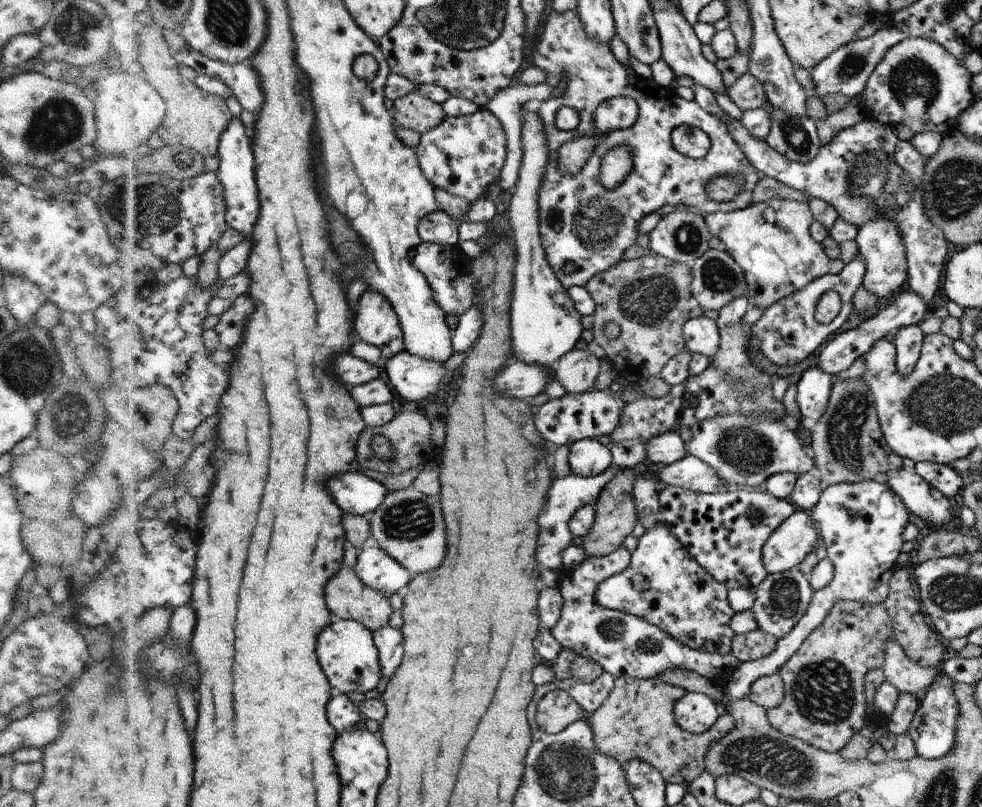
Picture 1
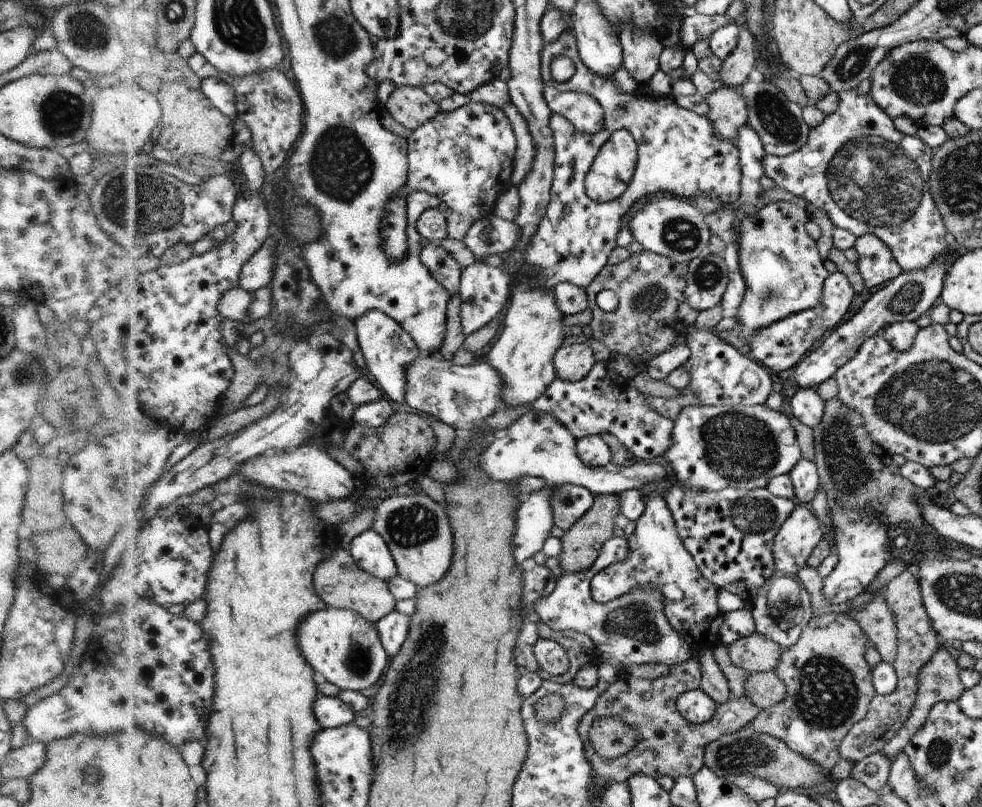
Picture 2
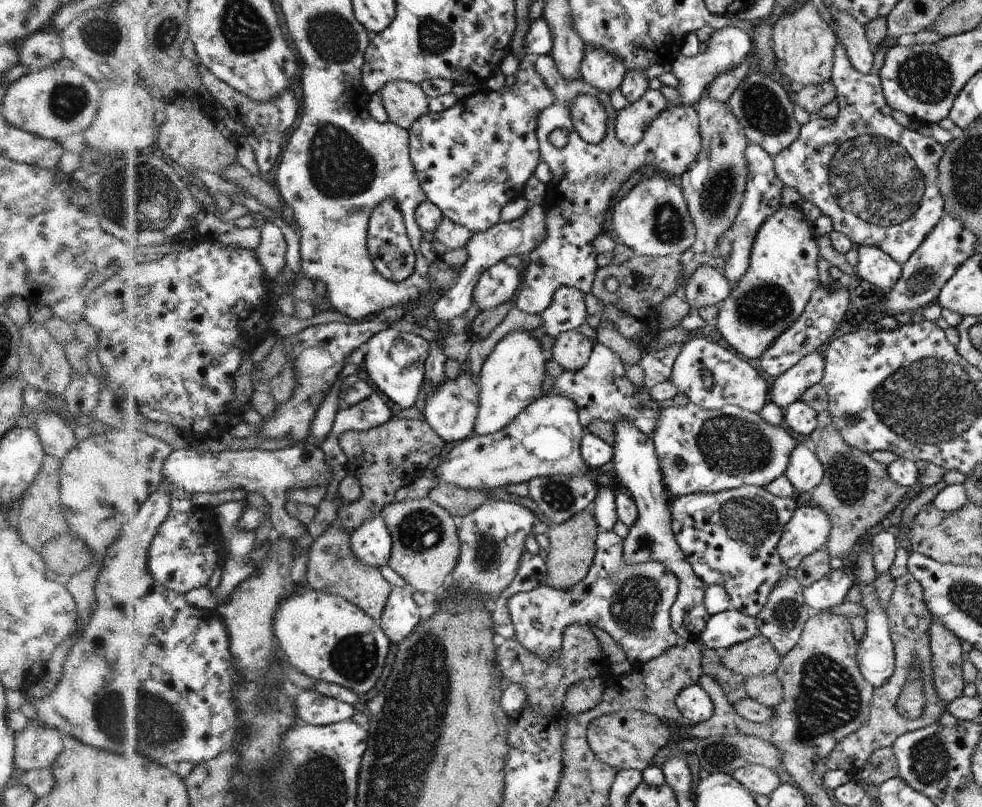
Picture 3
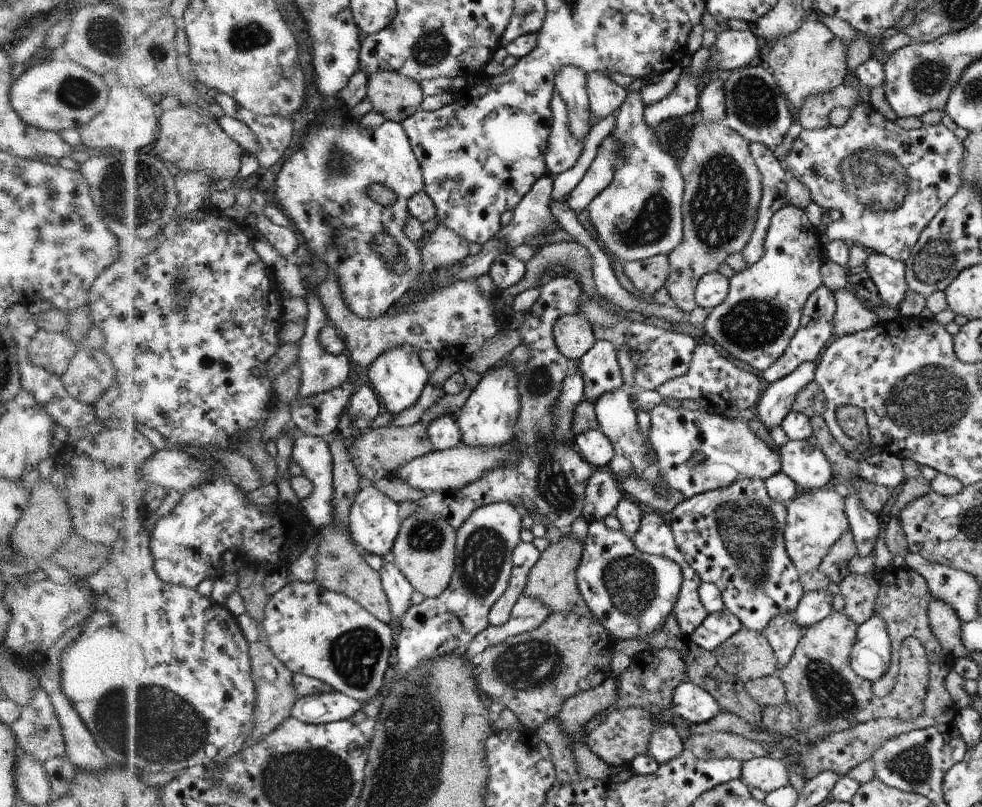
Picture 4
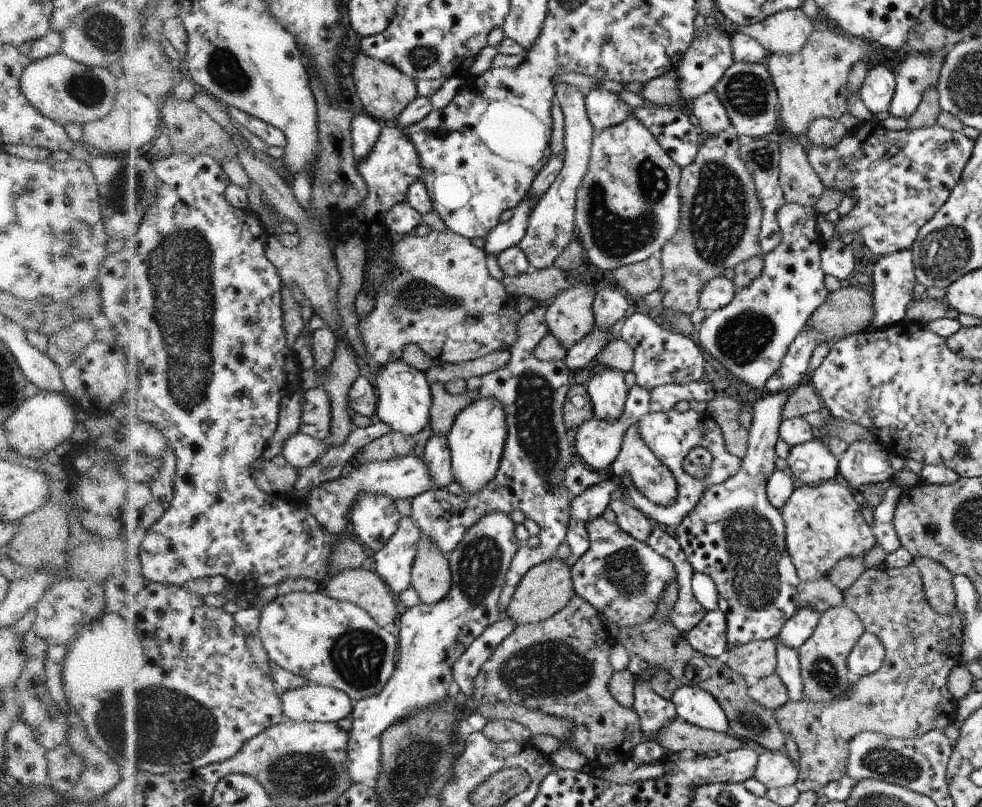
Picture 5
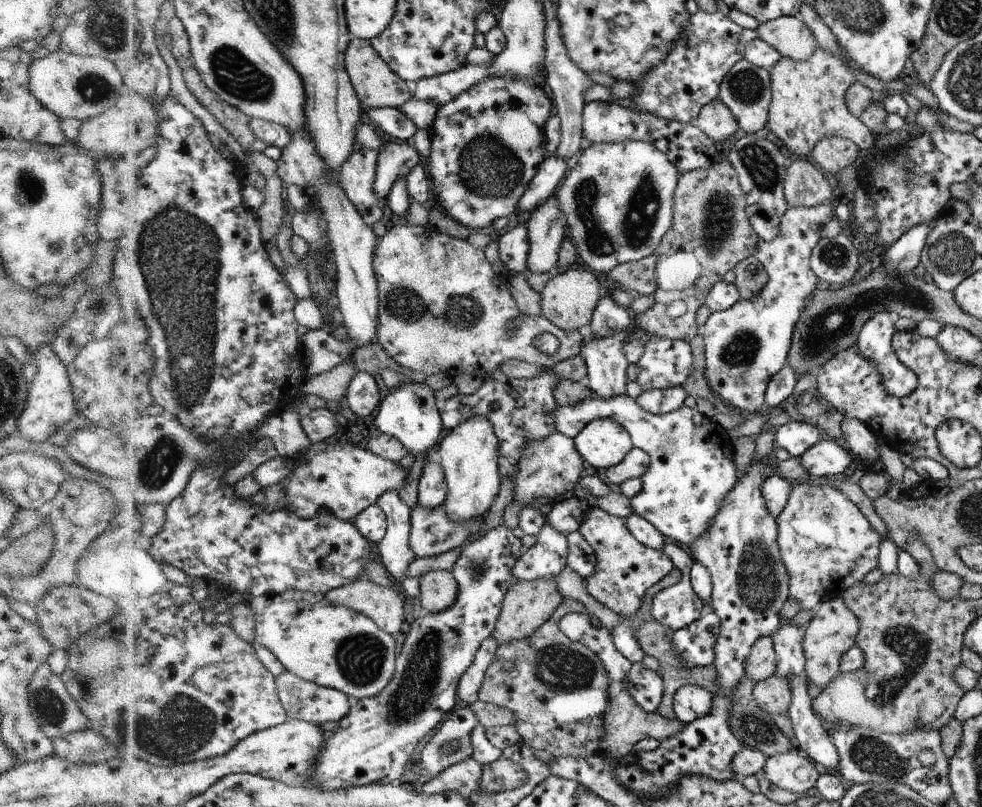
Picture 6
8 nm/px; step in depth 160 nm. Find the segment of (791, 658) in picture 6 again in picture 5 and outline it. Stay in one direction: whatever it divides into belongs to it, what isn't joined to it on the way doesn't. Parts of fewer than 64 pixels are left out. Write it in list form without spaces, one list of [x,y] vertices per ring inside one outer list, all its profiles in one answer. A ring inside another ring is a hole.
[[[799,607],[776,639],[780,639],[785,645],[797,650],[805,640],[812,636],[820,617],[821,614],[814,607]]]

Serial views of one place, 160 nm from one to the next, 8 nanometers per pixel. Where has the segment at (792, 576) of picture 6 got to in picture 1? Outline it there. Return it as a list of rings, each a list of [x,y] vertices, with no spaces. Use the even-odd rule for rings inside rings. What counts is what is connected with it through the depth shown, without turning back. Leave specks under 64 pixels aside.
[[[797,509],[762,547],[762,564],[768,574],[785,573],[801,564],[820,541],[820,531],[811,512]]]

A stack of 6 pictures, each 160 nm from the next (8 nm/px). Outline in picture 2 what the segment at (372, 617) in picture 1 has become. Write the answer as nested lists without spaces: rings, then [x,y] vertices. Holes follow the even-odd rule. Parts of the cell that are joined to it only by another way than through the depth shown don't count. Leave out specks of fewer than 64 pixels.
[[[341,547],[335,554],[318,567],[316,578],[318,592],[330,607],[350,609],[360,613],[371,623],[376,624],[387,614],[394,612],[397,599],[386,581],[377,579],[373,574],[362,570],[351,551]]]

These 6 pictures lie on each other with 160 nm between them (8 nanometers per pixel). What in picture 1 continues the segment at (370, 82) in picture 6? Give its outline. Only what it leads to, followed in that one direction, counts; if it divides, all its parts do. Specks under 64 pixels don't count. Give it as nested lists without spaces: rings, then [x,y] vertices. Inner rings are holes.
[[[418,86],[410,94],[397,98],[393,103],[396,126],[421,135],[440,125],[447,116],[444,106],[426,98]]]

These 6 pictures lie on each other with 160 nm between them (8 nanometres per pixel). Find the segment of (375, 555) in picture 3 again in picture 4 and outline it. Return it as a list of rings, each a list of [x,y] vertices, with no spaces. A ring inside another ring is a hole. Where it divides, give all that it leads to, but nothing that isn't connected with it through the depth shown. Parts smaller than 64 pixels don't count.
[[[364,478],[362,482],[363,489],[360,491],[351,512],[353,538],[364,552],[389,556],[401,527],[402,519],[398,516],[398,503],[380,492],[380,490],[376,490],[374,482]]]

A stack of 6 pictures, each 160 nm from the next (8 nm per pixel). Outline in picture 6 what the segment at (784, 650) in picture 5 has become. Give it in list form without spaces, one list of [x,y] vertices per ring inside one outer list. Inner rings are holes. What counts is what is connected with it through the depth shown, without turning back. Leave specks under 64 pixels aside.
[[[796,675],[789,680],[793,700],[787,715],[792,720],[794,746],[822,771],[836,771],[840,766],[840,755],[833,739],[815,714],[813,701],[808,693],[809,684],[804,675]]]

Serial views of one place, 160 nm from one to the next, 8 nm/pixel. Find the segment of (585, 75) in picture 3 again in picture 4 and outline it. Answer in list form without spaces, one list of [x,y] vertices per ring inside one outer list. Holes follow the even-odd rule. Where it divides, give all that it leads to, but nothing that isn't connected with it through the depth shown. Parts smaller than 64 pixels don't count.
[[[602,71],[588,73],[586,86],[589,108],[602,119],[609,114],[616,114],[628,94],[624,87],[612,81],[608,74]]]

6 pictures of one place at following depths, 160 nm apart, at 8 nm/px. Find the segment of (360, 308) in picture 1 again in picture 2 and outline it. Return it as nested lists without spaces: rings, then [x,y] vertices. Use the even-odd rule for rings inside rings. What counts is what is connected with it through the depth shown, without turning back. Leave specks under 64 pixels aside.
[[[369,310],[356,320],[360,349],[364,352],[369,371],[374,375],[381,392],[394,402],[405,402],[405,390],[408,386],[408,366],[420,356],[420,350],[414,339],[390,315],[381,310]]]

